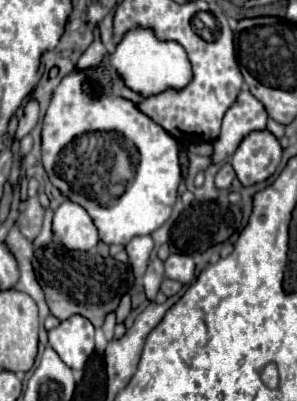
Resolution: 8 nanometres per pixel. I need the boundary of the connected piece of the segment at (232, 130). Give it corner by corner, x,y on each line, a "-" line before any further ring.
243,86
237,102
227,110
223,118
223,128
219,138
213,142
213,162
223,162
241,144
245,136
249,136
255,130
265,130
267,124
267,112
265,106
249,92
247,86

